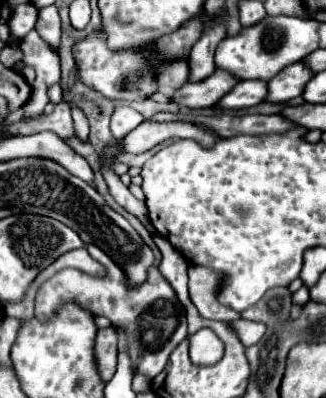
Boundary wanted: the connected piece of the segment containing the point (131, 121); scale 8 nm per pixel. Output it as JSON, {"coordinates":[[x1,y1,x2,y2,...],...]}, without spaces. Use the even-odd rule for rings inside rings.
{"coordinates":[[116,106,112,120,110,120,110,130,114,134,114,138,122,138,126,136,130,130,134,130,138,124,142,124,142,114,138,114,134,108,130,106]]}

